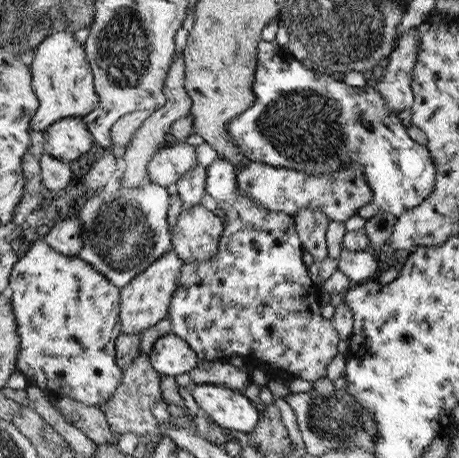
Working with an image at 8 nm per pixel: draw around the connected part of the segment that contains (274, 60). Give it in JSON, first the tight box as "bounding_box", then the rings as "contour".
{"bounding_box":[228,41,436,220],"contour":[[[265,41],[259,46],[256,83],[252,86],[252,91],[256,94],[253,107],[233,120],[228,129],[233,142],[240,147],[241,154],[248,161],[290,167],[307,174],[325,174],[341,170],[341,166],[357,164],[361,166],[365,179],[375,192],[373,201],[357,211],[366,220],[384,211],[401,215],[431,197],[436,187],[436,164],[431,152],[409,137],[407,129],[401,123],[403,116],[392,111],[374,87],[351,87],[343,81],[335,80],[328,72],[315,74],[276,42]]]}

